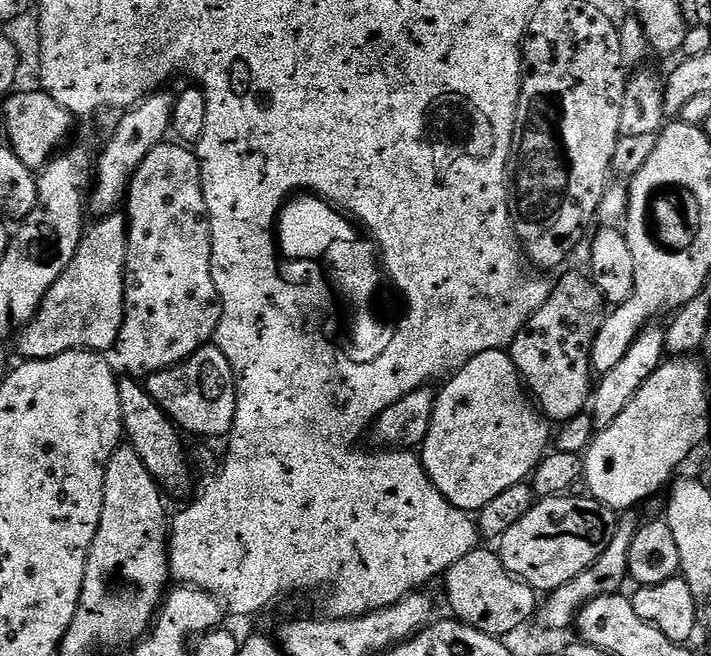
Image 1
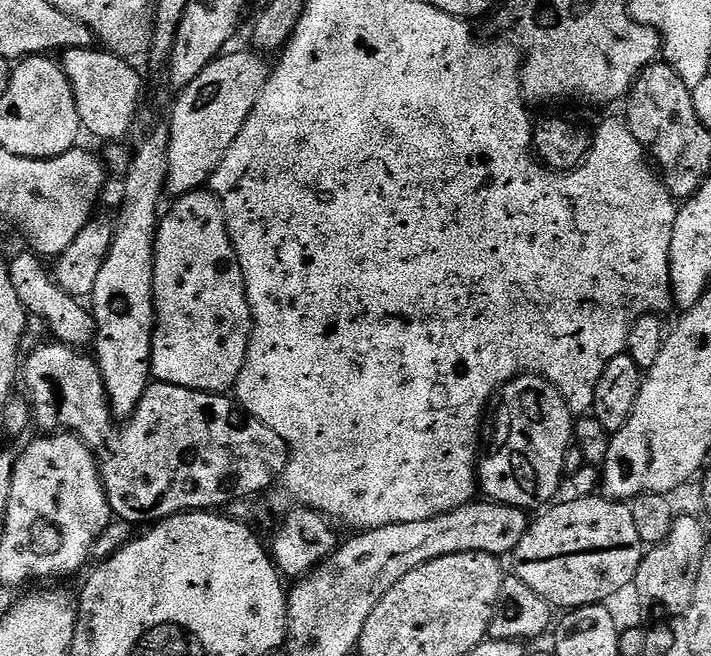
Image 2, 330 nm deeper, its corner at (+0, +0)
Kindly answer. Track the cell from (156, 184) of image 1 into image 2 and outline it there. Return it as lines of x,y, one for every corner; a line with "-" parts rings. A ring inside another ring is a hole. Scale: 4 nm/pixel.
211,190
188,192
185,196
175,197
171,201
172,209
161,215
160,223
156,225
156,249
152,263
152,306
154,309
154,327
152,329
152,374
159,383
173,384
189,388
195,392
211,392
224,394
235,389
236,379
246,362
248,340
252,336
252,311
248,299
244,297
244,275
240,269
240,259
236,257
236,249
228,236
228,224
224,221
224,211
220,200

